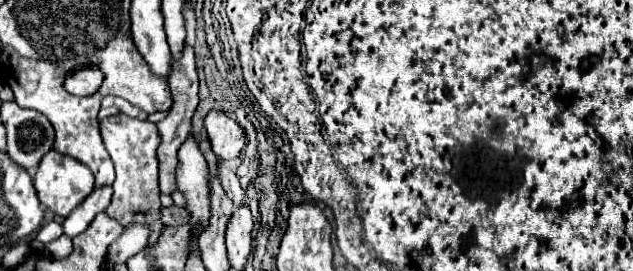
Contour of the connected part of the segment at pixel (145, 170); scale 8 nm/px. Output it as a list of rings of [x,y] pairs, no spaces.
[[[113,115],[101,121],[101,137],[103,145],[115,165],[117,179],[113,183],[113,199],[105,213],[119,221],[121,225],[139,223],[149,229],[147,245],[155,245],[157,237],[161,237],[161,229],[165,229],[161,221],[163,205],[159,201],[159,187],[157,187],[157,145],[159,135],[157,127],[151,121],[139,121],[127,115]]]

